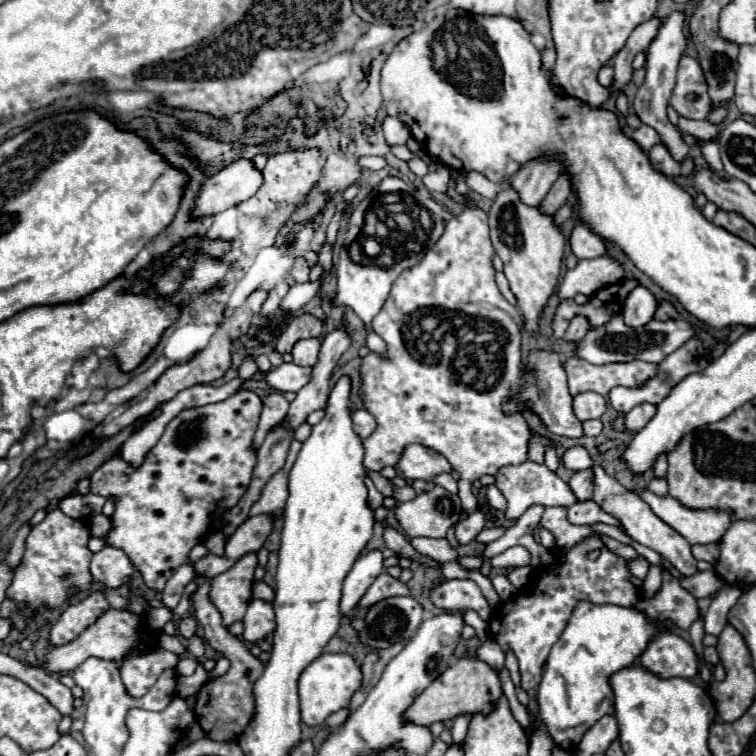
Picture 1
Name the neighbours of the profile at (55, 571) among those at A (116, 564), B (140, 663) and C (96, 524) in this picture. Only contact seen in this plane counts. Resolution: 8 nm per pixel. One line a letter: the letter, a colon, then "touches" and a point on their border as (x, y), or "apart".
A: touches (89, 569)
B: apart
C: touches (89, 530)

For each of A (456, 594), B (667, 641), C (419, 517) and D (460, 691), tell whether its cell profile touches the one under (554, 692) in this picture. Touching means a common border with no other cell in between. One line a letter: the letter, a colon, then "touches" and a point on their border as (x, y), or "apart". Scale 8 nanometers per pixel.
A: apart
B: touches (649, 641)
C: apart
D: apart

